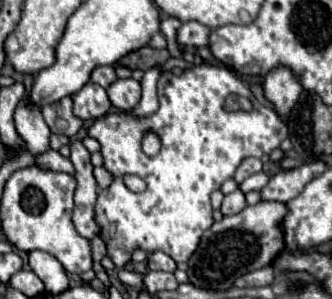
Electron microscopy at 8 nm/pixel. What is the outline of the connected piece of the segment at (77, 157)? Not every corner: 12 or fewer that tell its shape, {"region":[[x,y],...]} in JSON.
{"region":[[72,144],[70,160],[78,182],[72,222],[78,234],[98,234],[94,202],[98,194],[90,152]]}

